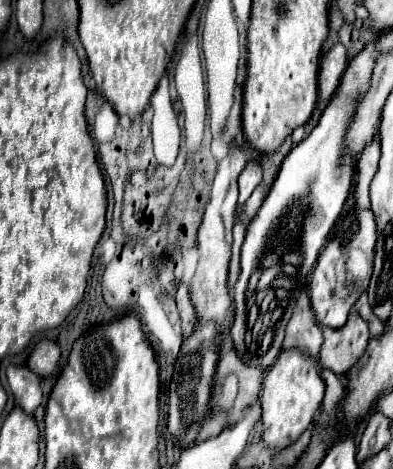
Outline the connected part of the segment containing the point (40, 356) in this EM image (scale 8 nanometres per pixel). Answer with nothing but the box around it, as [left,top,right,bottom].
[26,340,60,376]

